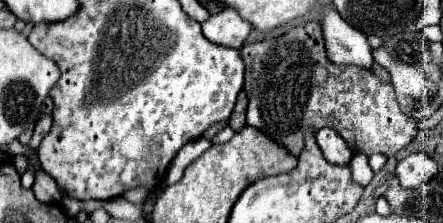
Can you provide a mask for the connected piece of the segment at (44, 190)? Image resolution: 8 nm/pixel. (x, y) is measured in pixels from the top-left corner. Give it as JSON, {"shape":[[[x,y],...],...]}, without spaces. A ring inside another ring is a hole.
{"shape":[[[28,160],[28,170],[31,170],[35,175],[35,184],[33,184],[33,192],[35,192],[35,198],[41,200],[41,202],[61,202],[61,192],[55,184],[55,180],[41,172],[41,169],[35,167],[31,160]]]}

